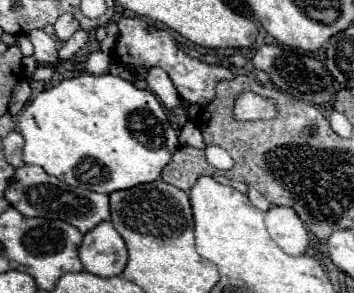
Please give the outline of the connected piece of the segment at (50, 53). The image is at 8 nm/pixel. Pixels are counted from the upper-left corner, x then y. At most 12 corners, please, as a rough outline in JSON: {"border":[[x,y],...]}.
{"border":[[30,31],[34,55],[22,61],[26,77],[38,63],[56,63],[58,47],[44,31]]}

